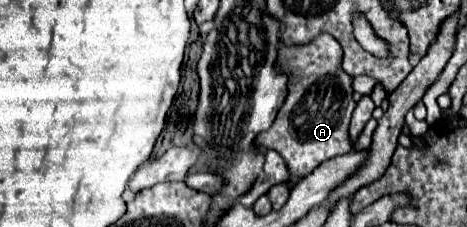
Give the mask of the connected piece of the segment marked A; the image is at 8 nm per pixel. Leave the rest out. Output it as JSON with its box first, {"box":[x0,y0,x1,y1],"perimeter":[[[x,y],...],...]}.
{"box":[255,34,355,180],"perimeter":[[[319,34],[307,46],[283,46],[275,62],[275,70],[289,78],[287,98],[271,128],[261,132],[255,138],[255,144],[257,148],[279,152],[289,168],[289,174],[297,180],[311,174],[321,162],[351,150],[347,136],[355,108],[351,98],[351,76],[341,70],[341,46],[329,34]]]}

